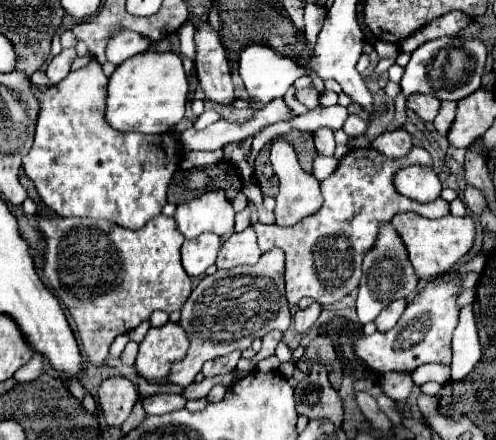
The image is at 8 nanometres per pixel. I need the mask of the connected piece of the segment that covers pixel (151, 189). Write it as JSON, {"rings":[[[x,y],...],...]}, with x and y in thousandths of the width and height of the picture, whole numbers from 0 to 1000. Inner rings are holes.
{"rings":[[[183,136],[171,155],[139,164],[119,191],[103,195],[79,218],[83,255],[71,295],[71,323],[63,345],[46,359],[50,395],[67,409],[87,459],[119,491],[171,491],[192,500],[220,500],[236,514],[280,523],[300,500],[325,486],[337,464],[337,427],[353,386],[369,364],[365,305],[361,295],[341,295],[329,305],[280,305],[280,300],[240,300],[212,273],[216,241],[216,173],[204,145]]]}

